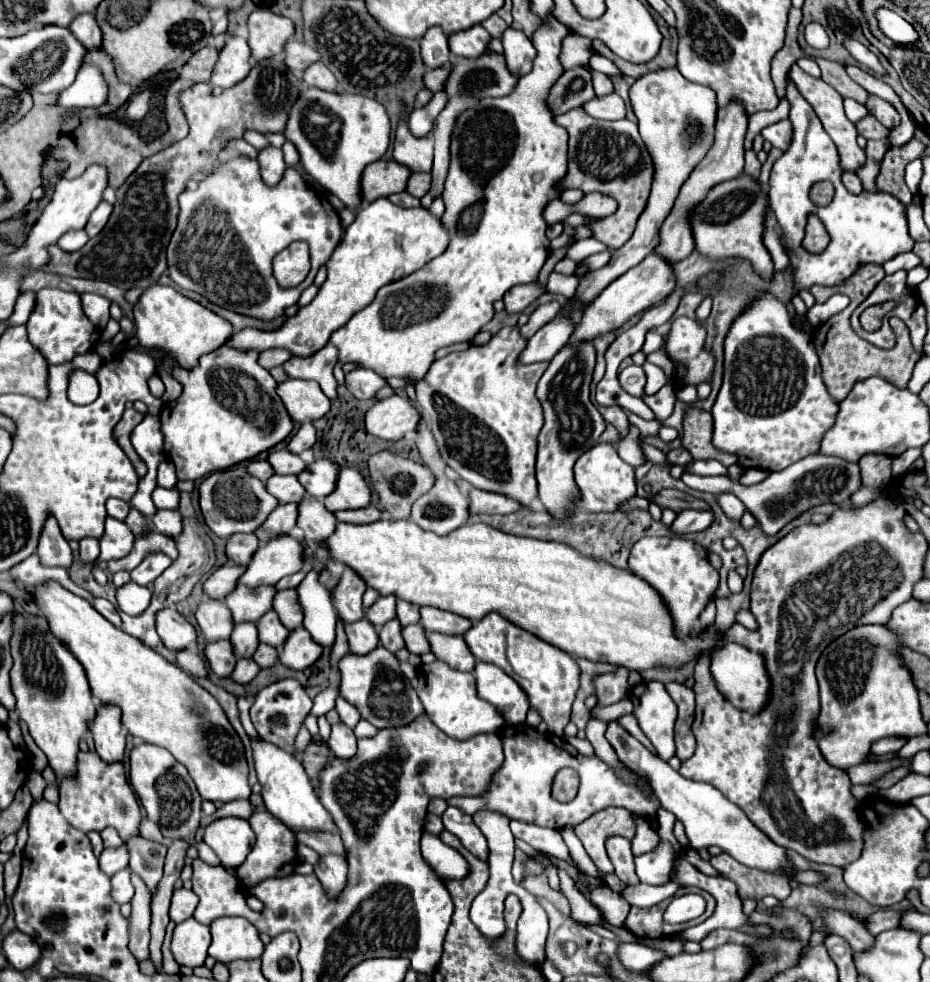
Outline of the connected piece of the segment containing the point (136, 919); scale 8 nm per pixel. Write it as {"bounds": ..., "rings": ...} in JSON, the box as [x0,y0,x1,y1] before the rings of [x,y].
{"bounds":[128,870,150,960],"rings":[[[130,870],[130,880],[134,884],[134,898],[130,900],[132,904],[132,914],[130,914],[130,942],[128,948],[138,960],[148,958],[148,942],[150,942],[150,890],[144,884],[136,872]]]}

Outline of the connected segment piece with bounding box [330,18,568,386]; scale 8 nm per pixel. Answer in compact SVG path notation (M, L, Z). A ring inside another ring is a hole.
M548 18L548 22L542 24L542 28L536 30L534 36L532 36L532 44L534 44L534 48L538 50L538 56L536 56L536 60L534 60L532 72L524 74L524 76L518 80L518 86L514 88L514 92L512 92L510 96L482 100L482 104L478 104L478 108L472 108L470 112L466 112L466 114L462 114L462 116L458 118L458 124L456 124L456 128L454 128L452 146L450 146L450 150L452 150L452 162L450 162L450 170L448 170L448 178L446 178L446 188L444 188L444 192L442 192L442 198L444 198L444 204L446 204L446 212L444 212L444 216L442 216L442 226L446 228L446 232L448 232L448 236L450 236L450 244L448 244L448 248L446 248L444 254L440 254L438 258L430 260L426 266L422 266L420 270L416 270L414 274L410 274L410 276L406 276L406 278L402 278L402 280L396 280L396 282L390 282L390 284L382 286L382 288L378 290L378 294L376 294L376 298L374 298L372 304L368 304L364 310L356 312L342 328L338 328L338 330L330 336L330 342L332 342L332 344L338 348L338 352L340 352L338 360L340 360L342 364L344 364L344 362L354 362L354 364L358 364L360 368L370 368L370 370L374 370L374 372L376 372L378 376L382 376L384 380L388 380L388 378L404 378L406 382L410 382L410 384L414 386L414 384L418 384L418 380L424 380L428 368L430 368L432 362L436 360L436 350L446 348L446 346L452 346L452 344L458 344L458 342L470 342L470 340L480 332L480 328L482 328L486 322L492 320L492 316L494 316L492 304L494 304L496 300L502 300L502 296L504 296L510 288L514 288L514 286L518 286L518 284L532 284L532 282L538 280L538 274L540 274L540 270L542 270L542 266L544 266L544 262L546 262L546 256L548 256L548 252L550 252L550 240L546 238L546 222L542 220L542 208L550 202L550 198L554 200L554 198L560 196L558 190L556 190L556 182L562 180L562 174L566 174L566 152L568 152L568 144L566 144L566 142L568 142L568 136L566 136L566 130L564 130L562 126L554 124L554 120L552 120L554 116L550 114L550 110L548 110L548 106L546 106L546 96L548 96L550 86L552 86L552 84L562 76L562 72L564 72L562 66L560 66L558 56L560 56L562 38L564 38L566 34L568 34L568 30L564 28L564 24L558 24L556 20Z

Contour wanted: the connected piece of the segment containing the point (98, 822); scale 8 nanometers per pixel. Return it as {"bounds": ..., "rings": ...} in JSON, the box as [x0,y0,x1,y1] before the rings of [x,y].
{"bounds":[58,752,142,840],"rings":[[[80,752],[76,762],[76,772],[70,778],[62,780],[62,796],[58,802],[64,818],[78,830],[104,830],[114,826],[122,840],[132,834],[138,834],[138,820],[142,818],[140,806],[134,790],[126,778],[126,770],[122,762],[104,762],[96,752]]]}

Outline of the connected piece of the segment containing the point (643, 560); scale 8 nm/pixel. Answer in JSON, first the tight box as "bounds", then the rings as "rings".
{"bounds":[628,536,720,638],"rings":[[[652,536],[638,540],[630,550],[628,570],[646,580],[648,584],[652,584],[652,588],[660,594],[668,614],[672,616],[674,634],[678,638],[690,636],[690,632],[696,628],[698,616],[704,612],[708,602],[714,600],[720,584],[720,576],[710,566],[706,550],[680,536],[668,538]]]}

